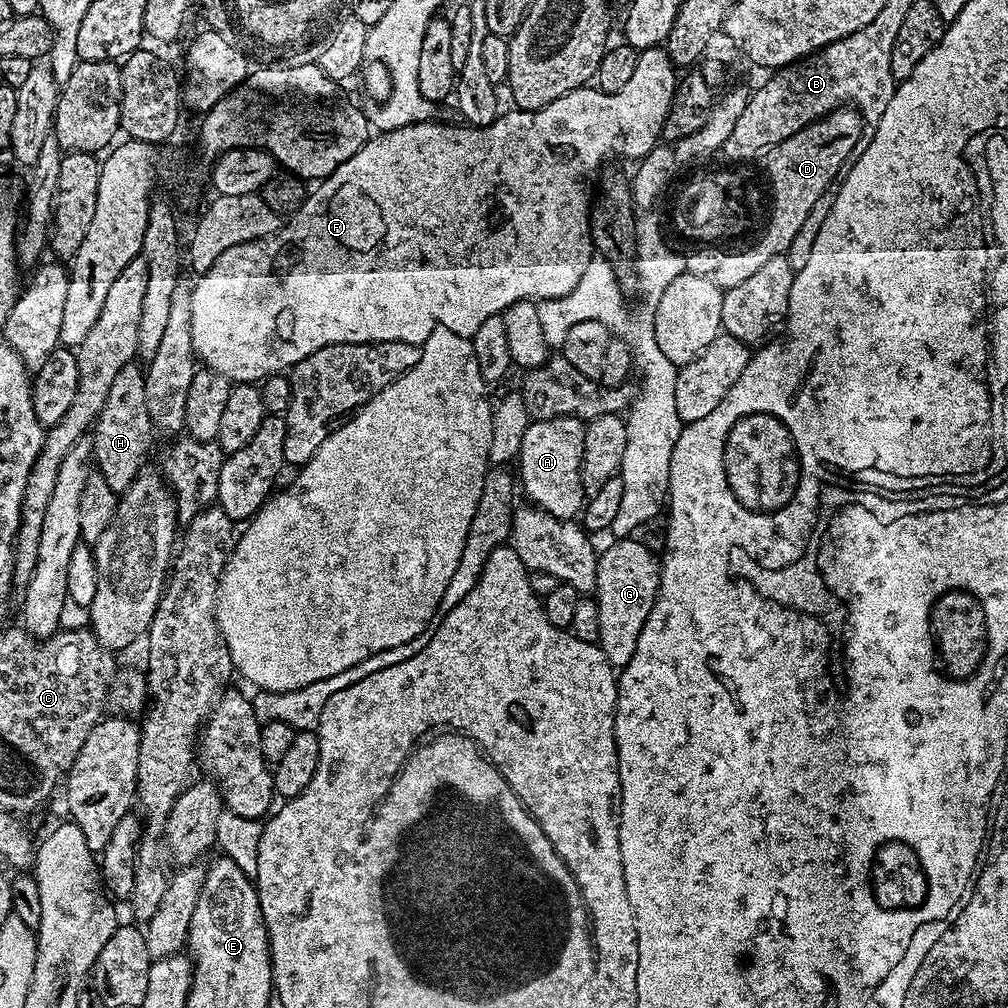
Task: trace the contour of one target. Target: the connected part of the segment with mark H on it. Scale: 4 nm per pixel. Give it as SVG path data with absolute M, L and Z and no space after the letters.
M121 378L114 382L114 386L110 386L110 395L107 396L106 403L98 414L94 431L90 436L98 474L106 478L110 490L118 494L123 494L145 467L144 459L152 448L152 432L154 433L154 425L149 420L144 405L144 381L140 378L128 379Z

